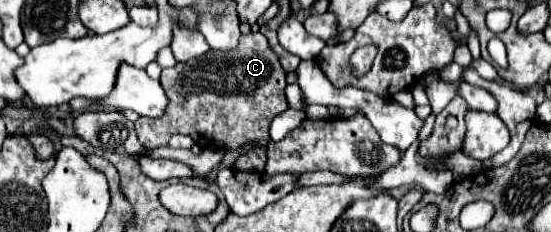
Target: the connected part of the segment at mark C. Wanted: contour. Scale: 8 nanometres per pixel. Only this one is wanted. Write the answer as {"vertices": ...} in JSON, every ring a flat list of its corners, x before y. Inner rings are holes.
{"vertices":[[261,32,243,34,239,46,233,50,209,50,201,58,165,68,159,82,169,98,163,116,137,118,135,122,137,138,145,148,165,146,177,132,191,136,199,146,211,142,223,150,237,148,247,140,259,140,259,148,241,156,235,166,249,172,263,172,269,124,279,112,287,110,289,104,285,100,285,70],[233,88,255,88,255,92,233,92]]}

